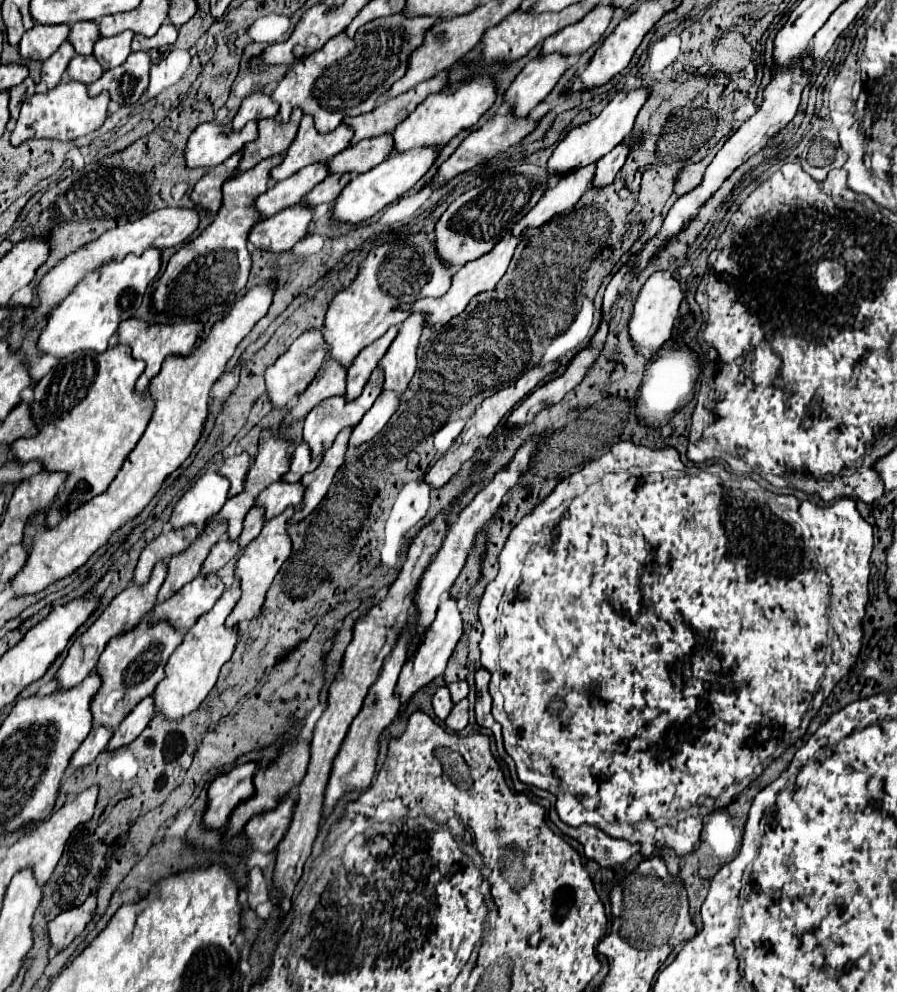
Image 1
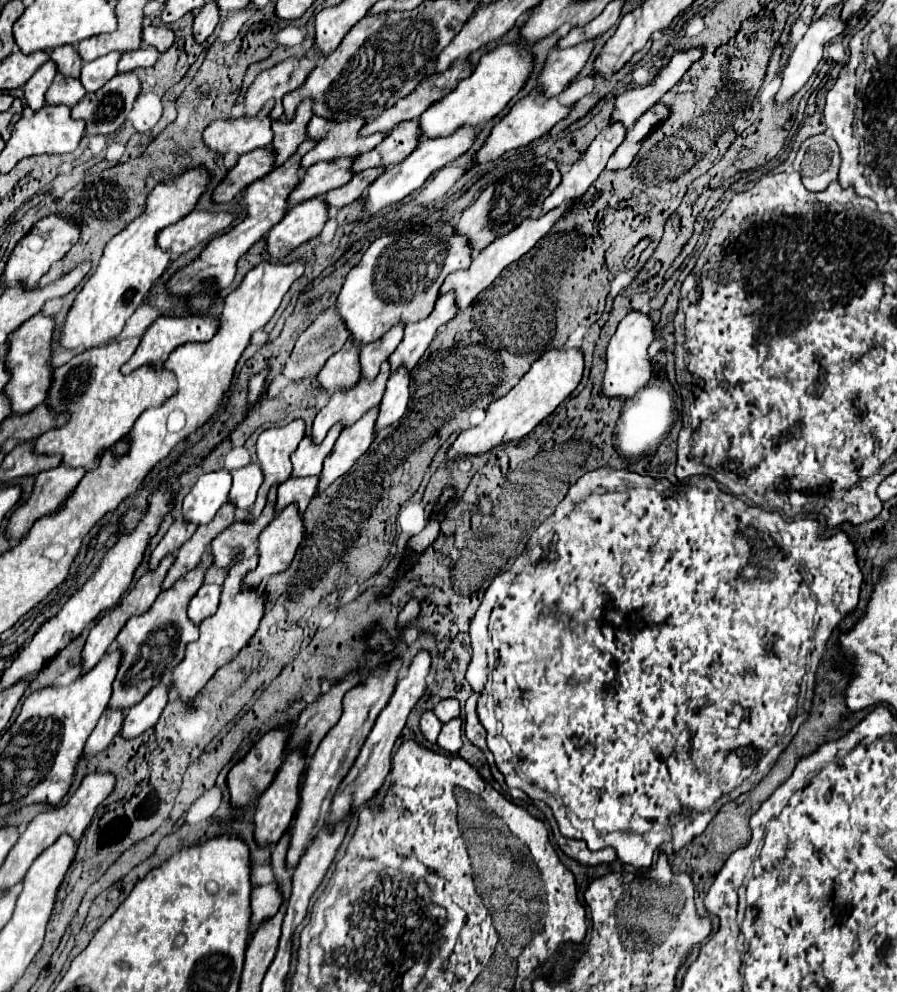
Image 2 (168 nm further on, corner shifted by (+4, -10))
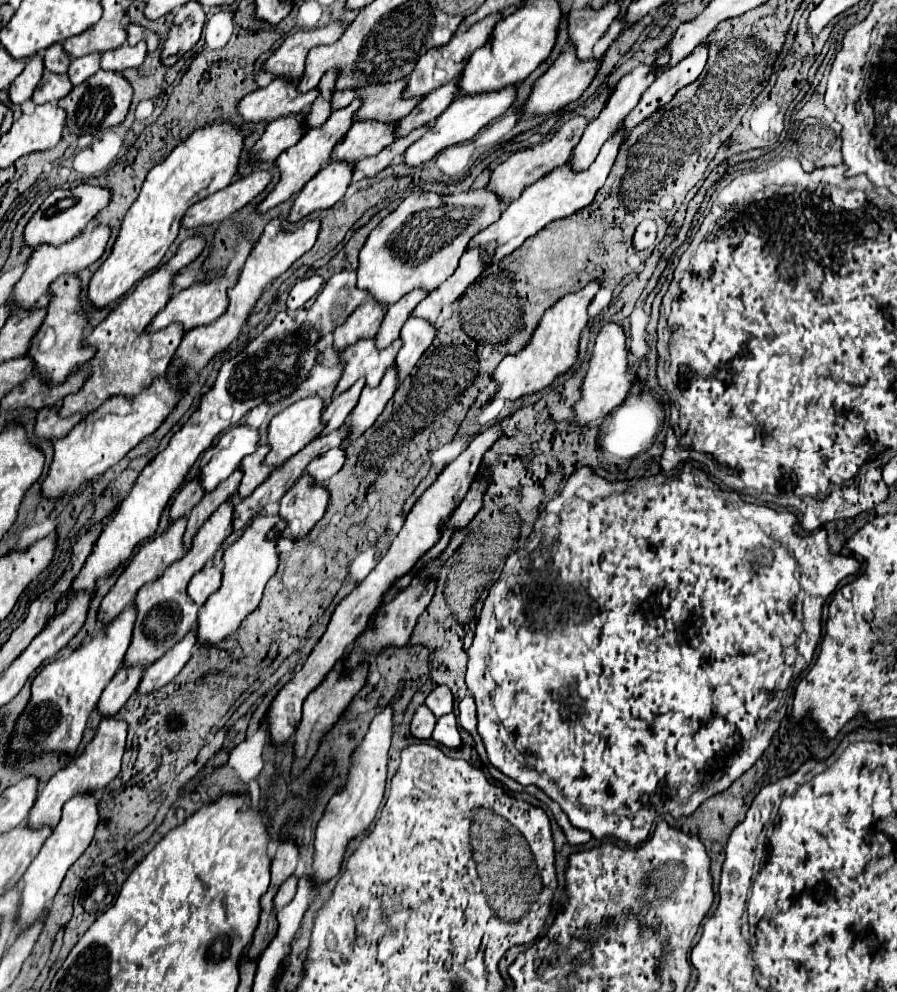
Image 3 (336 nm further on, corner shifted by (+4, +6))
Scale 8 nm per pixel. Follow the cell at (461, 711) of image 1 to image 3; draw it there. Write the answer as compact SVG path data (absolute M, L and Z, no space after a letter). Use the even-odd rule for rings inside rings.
M454 712L444 714L444 716L440 716L440 718L438 718L432 738L434 738L438 744L444 744L444 746L448 746L448 748L458 748L458 746L460 746L458 722L456 722Z

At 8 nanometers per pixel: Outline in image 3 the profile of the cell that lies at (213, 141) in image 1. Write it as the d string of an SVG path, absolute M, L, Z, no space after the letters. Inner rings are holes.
M272 80L266 88L258 88L244 96L236 110L244 122L272 122L290 114L300 114L308 110L308 104L316 98L310 90L300 94L296 84L284 84L284 80Z

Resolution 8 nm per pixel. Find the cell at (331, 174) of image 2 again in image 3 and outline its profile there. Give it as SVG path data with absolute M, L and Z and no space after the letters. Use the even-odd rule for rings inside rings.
M376 120L354 122L350 126L348 134L334 146L328 162L354 164L356 160L378 154L382 148L392 144L394 126L396 124L384 124L384 122L376 122Z

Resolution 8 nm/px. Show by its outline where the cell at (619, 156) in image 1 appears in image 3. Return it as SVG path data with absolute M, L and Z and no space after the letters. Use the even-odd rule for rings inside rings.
M698 46L680 64L658 74L656 80L650 84L650 88L642 94L642 100L638 102L638 106L624 118L622 130L630 132L634 126L644 122L652 112L656 112L656 108L660 108L662 102L668 104L682 86L690 84L692 80L696 80L702 74L702 70L706 66L706 58L708 58L706 48Z

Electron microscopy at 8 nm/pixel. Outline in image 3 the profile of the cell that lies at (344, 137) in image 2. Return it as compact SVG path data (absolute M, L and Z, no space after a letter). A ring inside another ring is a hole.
M404 80L396 84L372 84L368 88L360 88L360 92L334 92L332 94L332 110L348 106L354 98L360 98L360 108L354 114L354 122L378 120L378 122L398 122L418 100L402 100L400 92L404 88Z

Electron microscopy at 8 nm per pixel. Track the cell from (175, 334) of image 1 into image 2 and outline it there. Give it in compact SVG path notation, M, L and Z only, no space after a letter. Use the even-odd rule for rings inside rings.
M160 316L142 336L140 346L136 348L134 356L121 367L124 375L130 374L138 366L144 364L164 364L164 360L170 356L172 350L178 346L190 342L190 340L210 340L218 332L218 316Z

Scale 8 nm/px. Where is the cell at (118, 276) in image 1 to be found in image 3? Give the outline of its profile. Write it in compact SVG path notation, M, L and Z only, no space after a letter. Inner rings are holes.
M212 124L200 128L178 144L166 160L148 172L140 196L120 224L120 232L110 256L90 278L88 300L94 310L102 310L108 304L118 302L138 284L138 280L160 266L166 250L178 236L180 220L190 204L232 184L246 134L248 132L240 132L230 124Z

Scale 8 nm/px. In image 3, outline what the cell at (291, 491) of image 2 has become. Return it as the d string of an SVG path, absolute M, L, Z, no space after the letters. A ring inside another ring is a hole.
M340 448L328 450L326 454L316 456L304 470L304 474L308 474L314 484L324 484L330 476L334 476L344 464L344 452Z

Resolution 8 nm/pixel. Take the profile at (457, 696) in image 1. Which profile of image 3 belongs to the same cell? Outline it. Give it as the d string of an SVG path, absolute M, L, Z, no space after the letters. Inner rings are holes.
M438 686L426 698L426 706L434 712L436 718L448 714L452 710L452 704L454 704L454 696L452 696L452 692L450 692L448 686Z

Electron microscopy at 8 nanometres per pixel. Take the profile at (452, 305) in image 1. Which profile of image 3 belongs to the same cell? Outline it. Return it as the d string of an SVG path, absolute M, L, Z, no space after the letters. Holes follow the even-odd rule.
M618 130L618 132L602 146L598 158L592 162L592 166L590 166L588 170L574 174L574 172L570 170L570 166L562 166L562 168L552 170L552 174L540 178L538 184L528 186L528 188L522 192L522 196L520 196L518 200L514 200L514 202L502 212L502 216L500 216L494 224L490 224L488 228L484 228L482 232L478 232L478 234L474 236L474 240L468 244L468 248L486 246L486 244L492 244L492 242L494 242L494 244L496 244L494 252L486 256L486 258L488 258L488 264L492 264L492 262L496 262L496 260L502 260L504 256L508 256L508 254L514 252L516 248L520 248L526 238L534 236L538 230L542 230L542 228L548 226L550 222L560 220L560 218L566 218L566 216L572 216L572 214L578 212L580 208L588 206L588 204L594 200L596 192L604 186L604 182L606 182L606 178L608 178L608 174L610 174L610 168L612 168L612 164L614 164L614 160L616 160L618 148L620 148L620 144L624 142L624 138L626 138L626 132L624 132L624 130Z

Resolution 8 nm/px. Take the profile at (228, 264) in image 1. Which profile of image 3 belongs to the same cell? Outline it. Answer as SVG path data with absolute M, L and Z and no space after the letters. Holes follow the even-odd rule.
M354 100L350 106L346 106L346 108L342 108L342 110L334 110L332 116L330 116L322 126L310 128L310 130L300 138L300 142L298 142L296 146L284 150L284 152L280 154L280 158L276 158L274 164L276 164L276 168L278 168L278 172L280 172L280 180L278 180L278 184L274 186L274 190L256 206L256 212L258 212L258 214L264 214L264 212L268 212L270 208L274 208L274 206L278 206L278 204L290 200L294 194L298 194L298 192L304 188L304 184L322 168L322 164L326 164L326 160L328 160L330 154L332 154L334 144L340 142L340 138L342 138L342 136L348 132L348 128L352 126L352 114L356 112L356 108L358 108L358 100Z

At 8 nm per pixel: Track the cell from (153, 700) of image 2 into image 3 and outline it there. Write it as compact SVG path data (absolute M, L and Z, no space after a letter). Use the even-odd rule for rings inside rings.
M192 630L180 644L176 644L176 648L172 648L172 652L168 652L166 656L156 660L156 664L152 664L144 670L140 686L136 692L140 696L144 696L148 692L162 688L164 684L172 682L176 678L176 674L184 668L184 664L190 660L194 644L196 644L196 634Z

